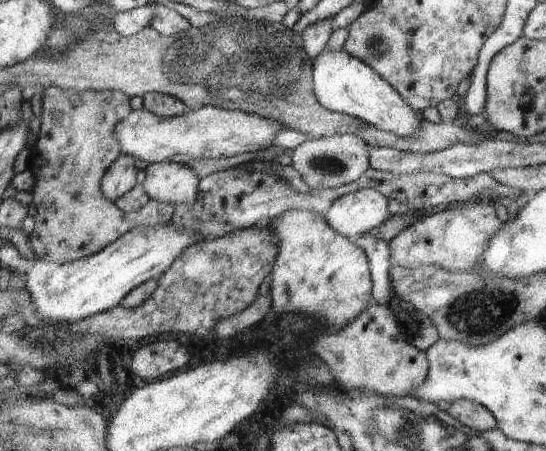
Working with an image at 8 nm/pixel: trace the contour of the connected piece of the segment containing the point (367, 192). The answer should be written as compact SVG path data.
M373 188L356 191L332 205L325 217L339 233L349 239L378 230L392 217L391 200Z

